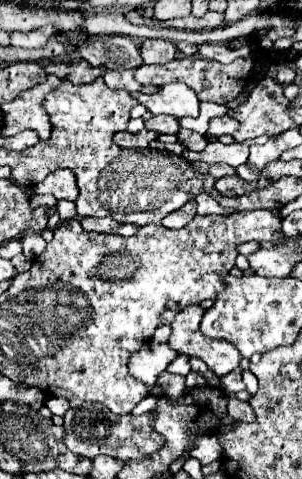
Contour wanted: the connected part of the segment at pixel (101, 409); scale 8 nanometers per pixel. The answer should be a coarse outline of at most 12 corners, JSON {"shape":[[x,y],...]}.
{"shape":[[95,402],[67,410],[63,444],[127,460],[163,448],[151,416]]}

